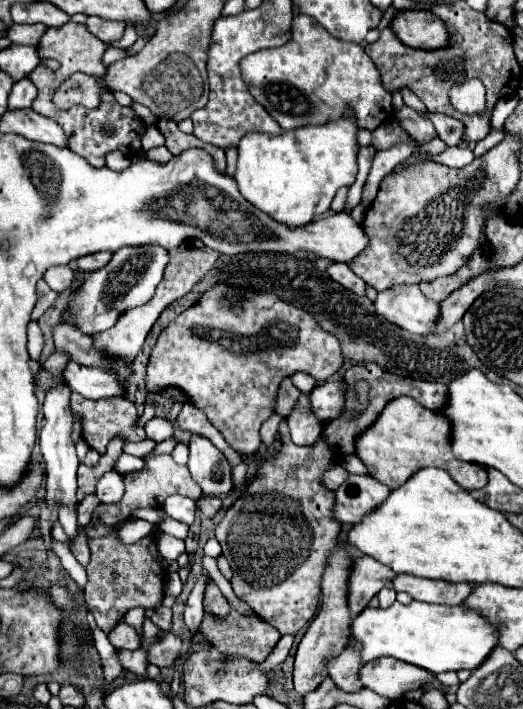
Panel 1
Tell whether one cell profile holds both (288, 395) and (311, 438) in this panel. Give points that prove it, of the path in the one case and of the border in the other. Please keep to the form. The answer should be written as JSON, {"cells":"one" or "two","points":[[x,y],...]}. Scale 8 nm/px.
{"cells":"two","points":[[286,419],[294,410],[297,400],[299,399]]}

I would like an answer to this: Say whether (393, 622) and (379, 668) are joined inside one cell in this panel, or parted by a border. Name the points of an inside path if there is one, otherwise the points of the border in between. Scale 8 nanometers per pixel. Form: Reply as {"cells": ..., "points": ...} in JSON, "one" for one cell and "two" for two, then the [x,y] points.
{"cells":"two","points":[[365,664],[382,657],[394,657],[404,661],[404,663],[410,663],[410,665],[419,667],[421,670],[426,670],[429,674],[435,676]]}

